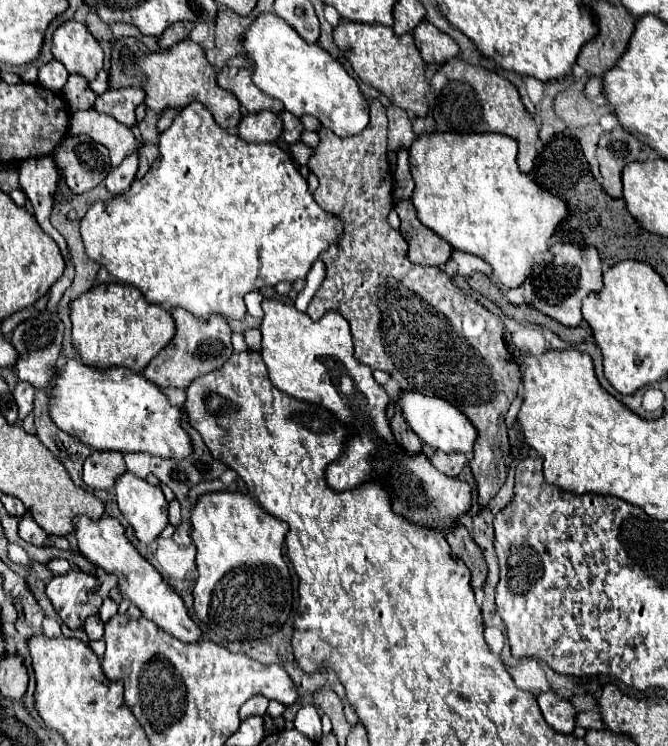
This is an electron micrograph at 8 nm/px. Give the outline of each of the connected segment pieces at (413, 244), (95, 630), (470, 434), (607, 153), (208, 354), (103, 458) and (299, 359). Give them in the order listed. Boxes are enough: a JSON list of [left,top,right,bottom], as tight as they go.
[[394,199,452,265],[84,615,104,641],[390,393,476,453],[598,127,652,199],[142,307,232,389],[84,451,126,489],[262,299,470,531]]

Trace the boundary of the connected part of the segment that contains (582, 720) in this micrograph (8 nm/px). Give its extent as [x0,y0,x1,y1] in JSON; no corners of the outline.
[576,709,604,729]

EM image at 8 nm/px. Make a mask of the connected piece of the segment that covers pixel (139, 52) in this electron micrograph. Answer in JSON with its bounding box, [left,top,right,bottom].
[108,37,242,129]

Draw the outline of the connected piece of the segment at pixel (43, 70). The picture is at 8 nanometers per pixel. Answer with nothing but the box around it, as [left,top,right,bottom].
[38,59,68,93]

